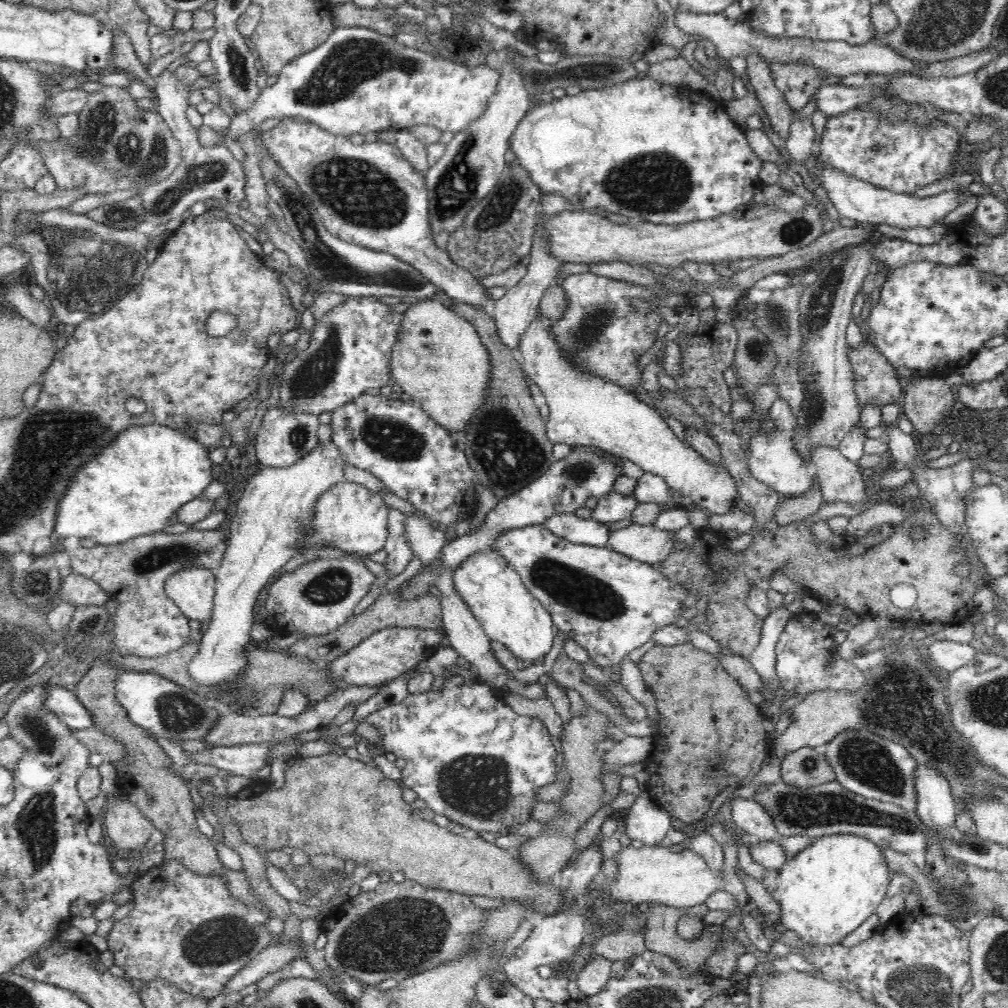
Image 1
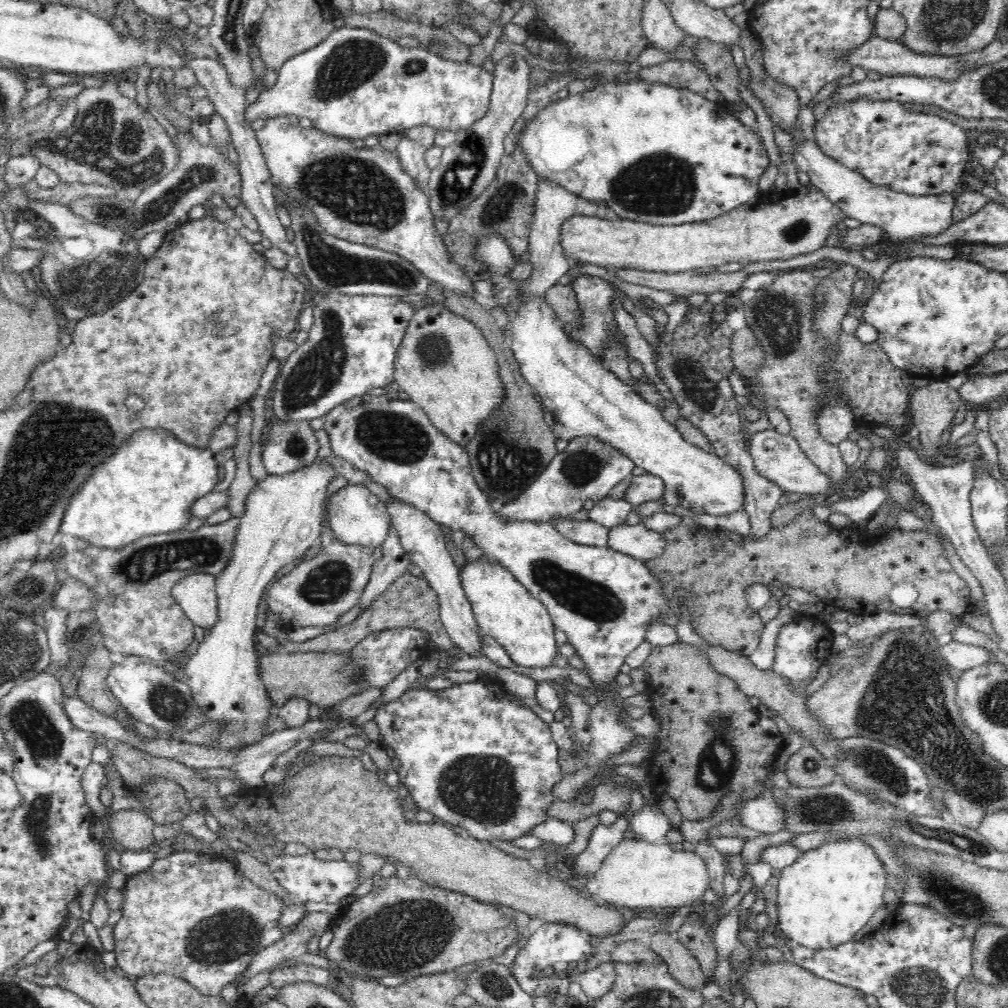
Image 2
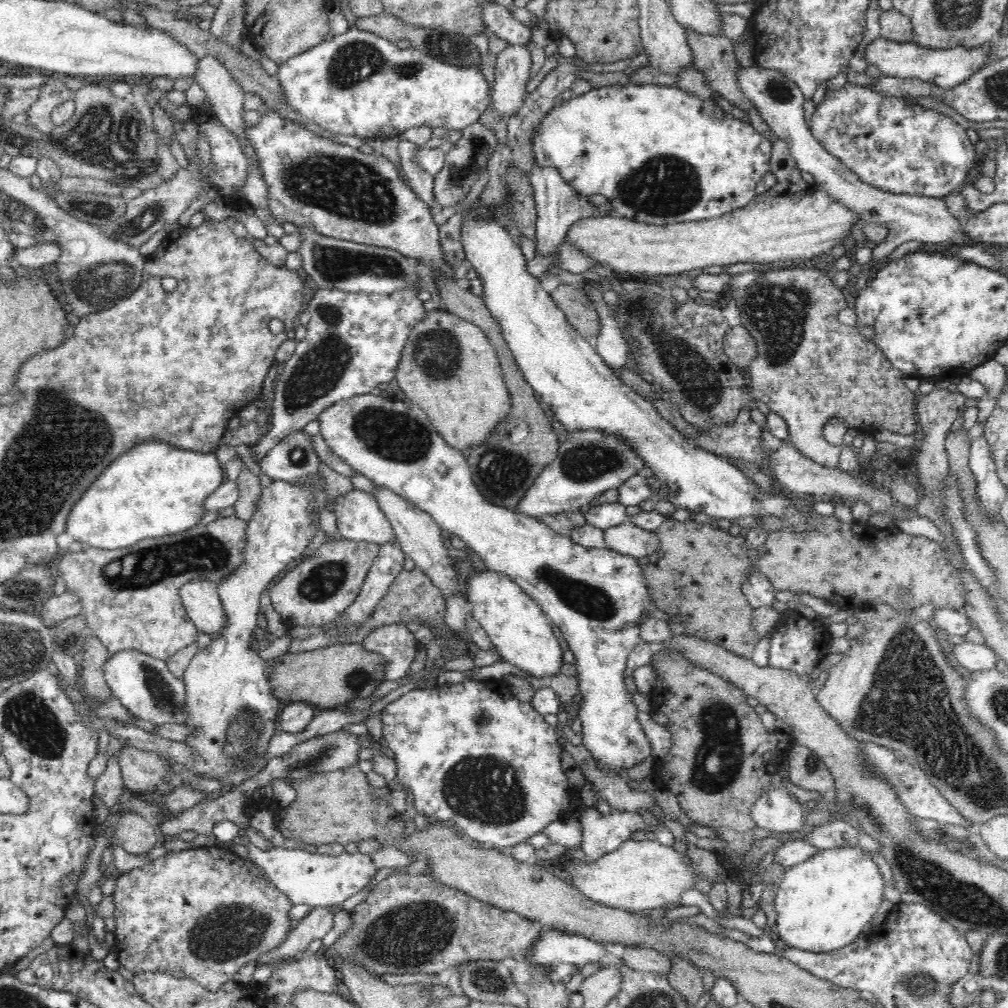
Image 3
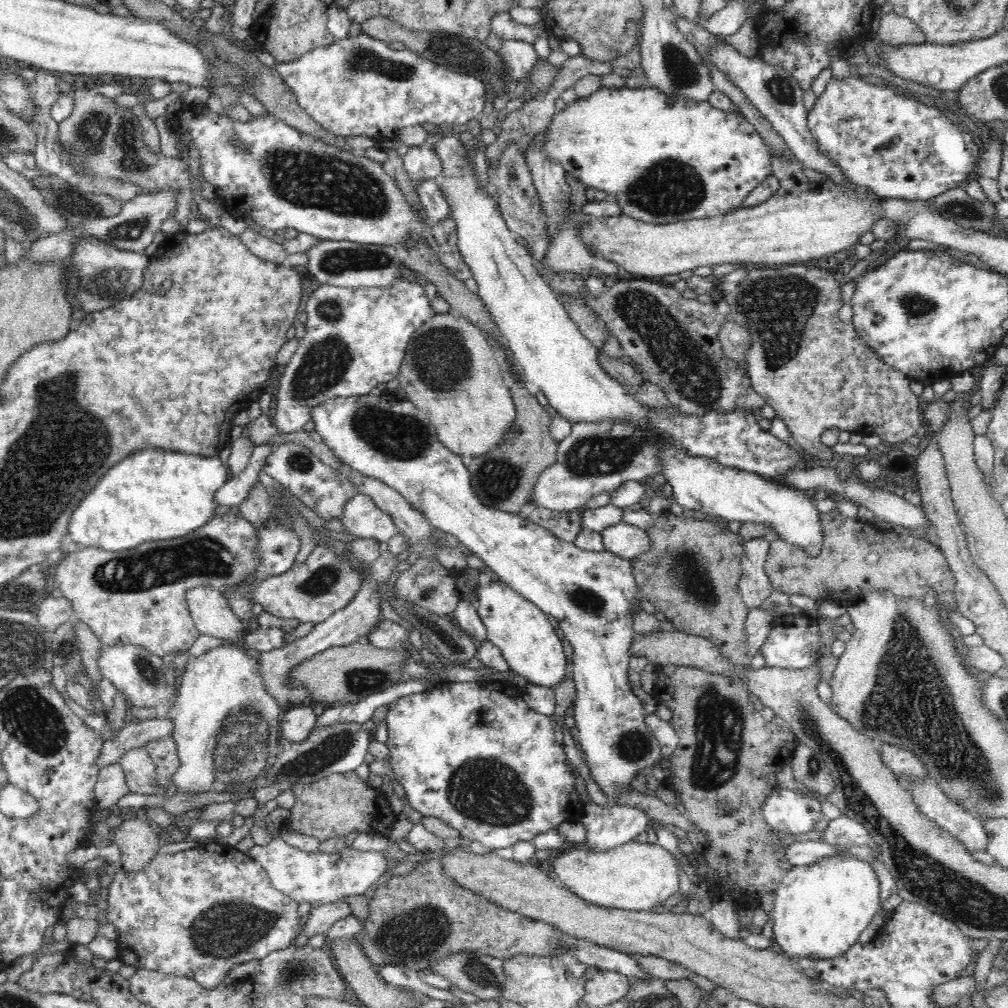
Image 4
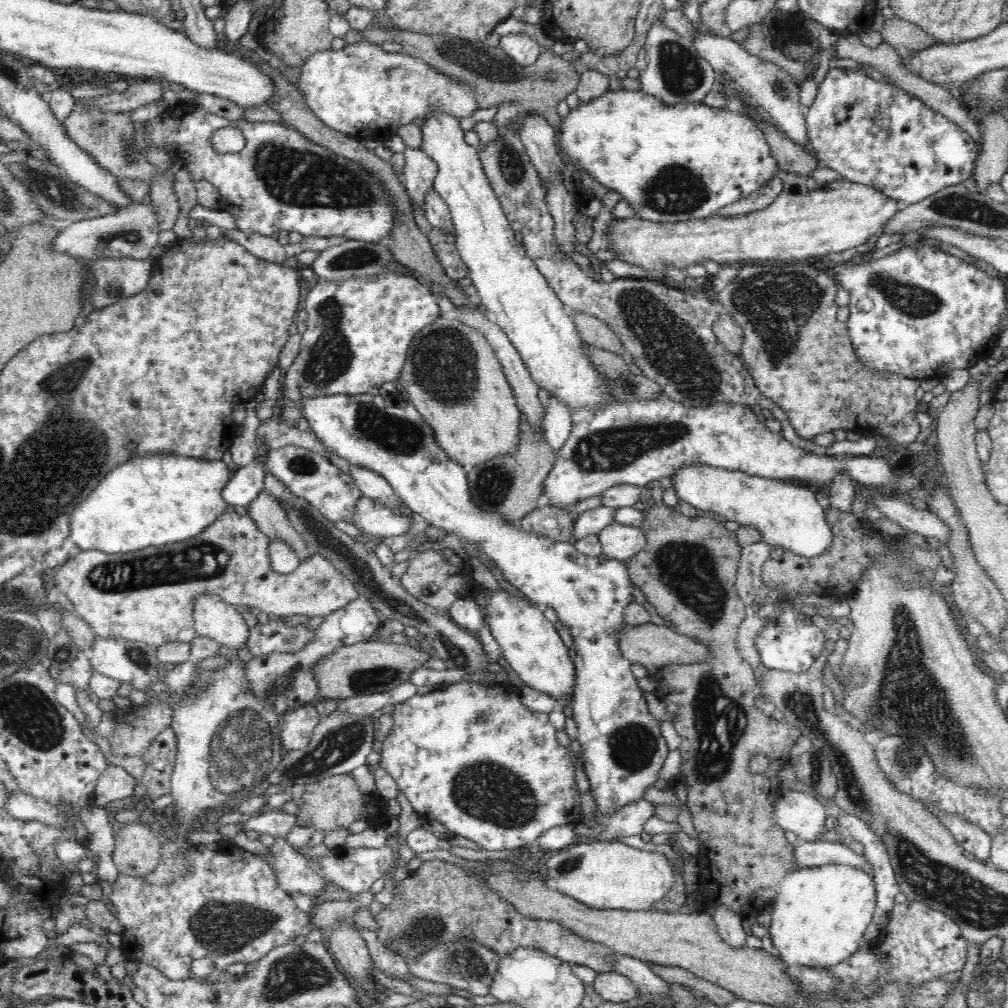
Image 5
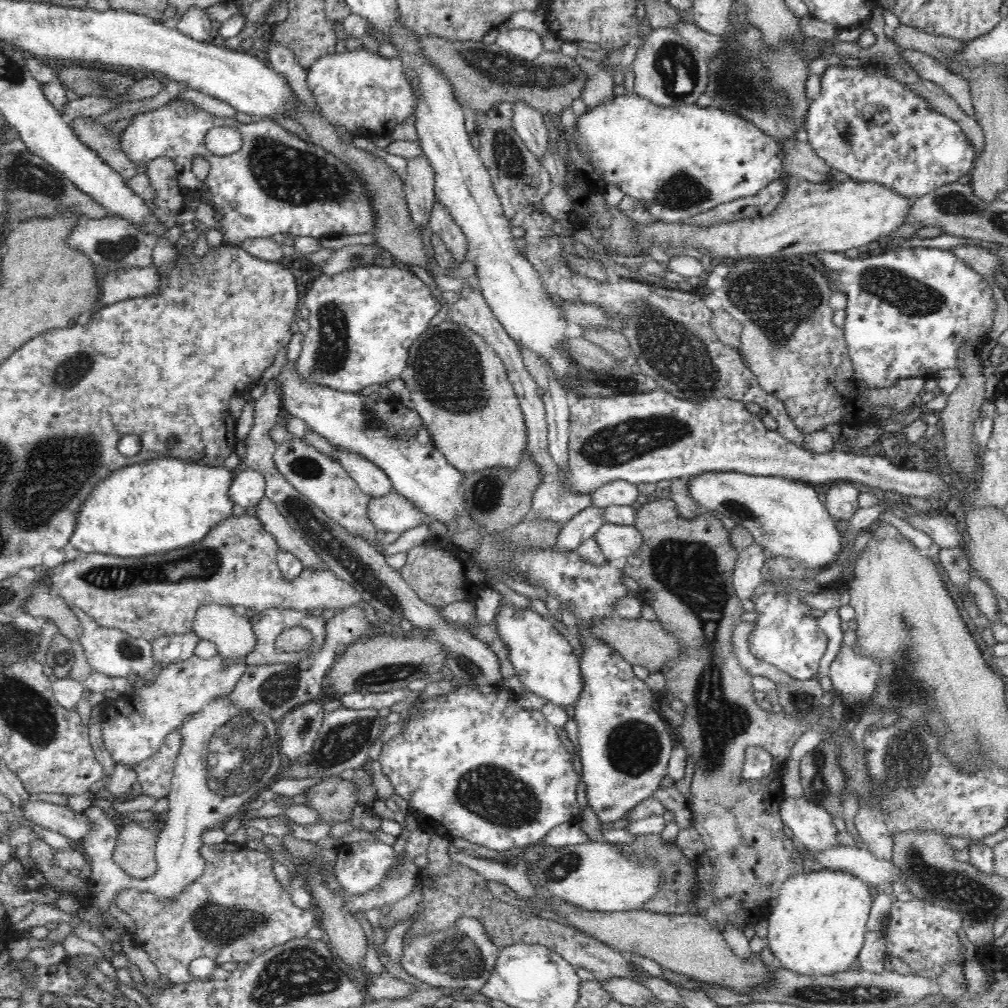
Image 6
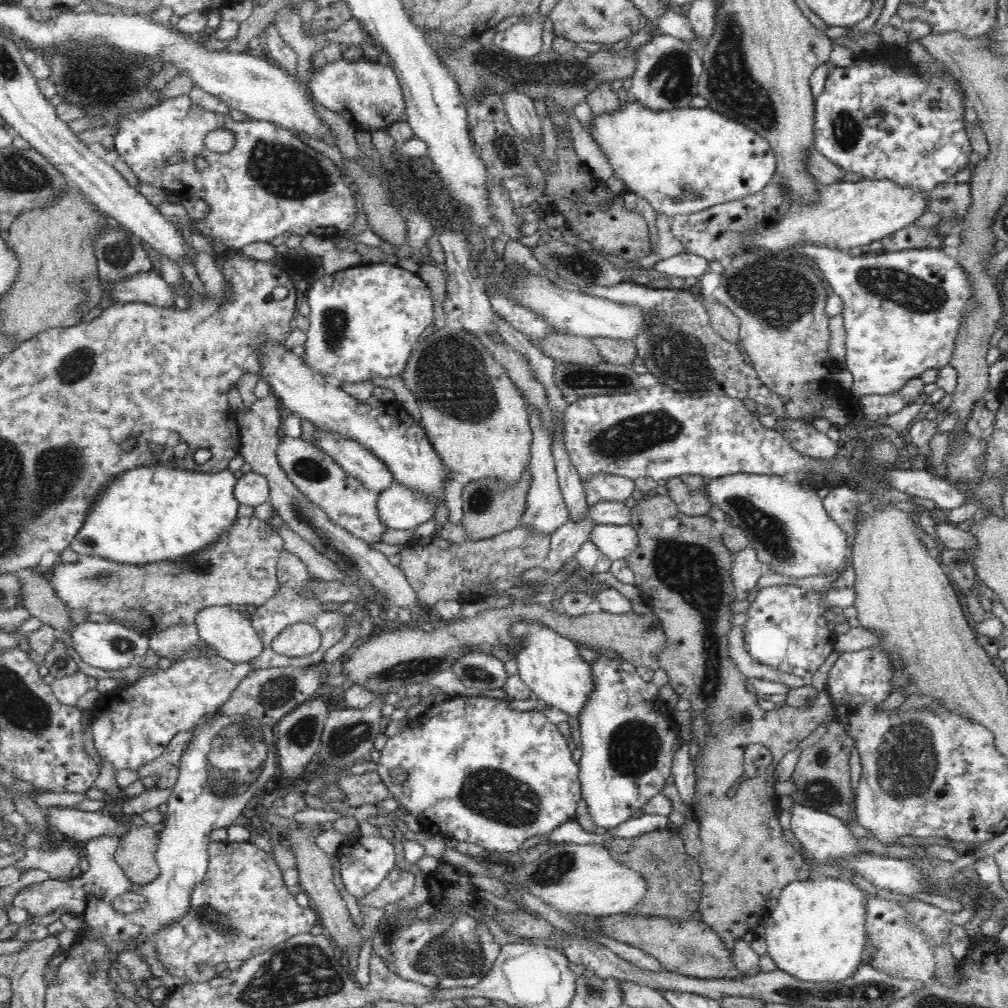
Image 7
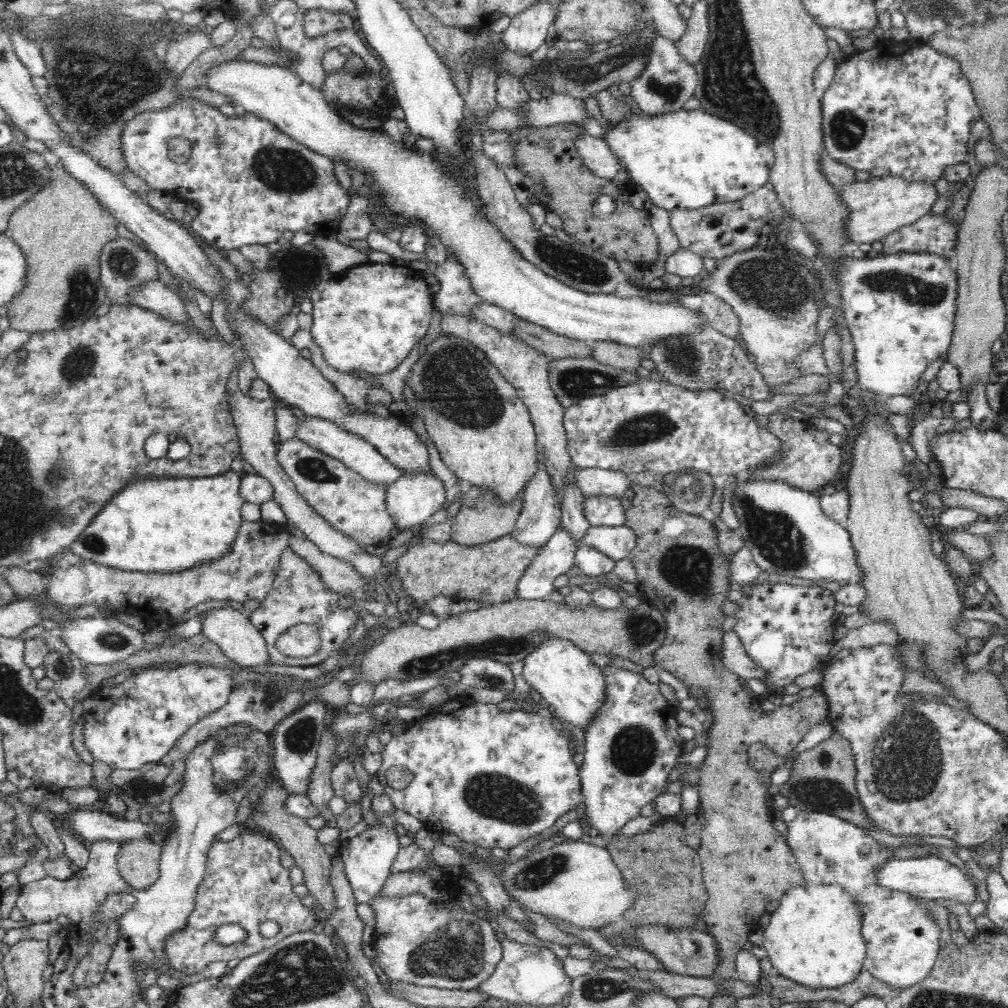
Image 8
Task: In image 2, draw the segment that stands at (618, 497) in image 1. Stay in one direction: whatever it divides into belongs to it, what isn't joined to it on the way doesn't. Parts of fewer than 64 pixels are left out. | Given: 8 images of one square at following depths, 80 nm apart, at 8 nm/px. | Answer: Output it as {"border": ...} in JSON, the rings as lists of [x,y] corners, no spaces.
{"border":[[[606,496],[595,502],[593,508],[589,510],[589,518],[610,530],[623,525],[632,507],[633,504],[625,498]]]}

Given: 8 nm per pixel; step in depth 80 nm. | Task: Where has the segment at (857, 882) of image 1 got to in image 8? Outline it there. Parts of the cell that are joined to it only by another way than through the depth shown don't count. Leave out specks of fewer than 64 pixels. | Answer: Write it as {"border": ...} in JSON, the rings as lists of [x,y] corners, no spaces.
{"border":[[[835,883],[795,885],[771,915],[763,945],[780,975],[810,988],[838,988],[856,980],[867,952],[856,894]]]}

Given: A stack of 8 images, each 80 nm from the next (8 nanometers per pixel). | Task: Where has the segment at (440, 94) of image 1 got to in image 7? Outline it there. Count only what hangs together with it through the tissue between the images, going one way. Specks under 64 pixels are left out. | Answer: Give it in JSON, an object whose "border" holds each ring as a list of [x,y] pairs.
{"border":[[[364,56],[354,61],[342,58],[315,68],[308,87],[324,108],[341,116],[356,130],[370,134],[387,130],[391,124],[400,121],[407,109],[401,82],[392,65],[382,65]]]}

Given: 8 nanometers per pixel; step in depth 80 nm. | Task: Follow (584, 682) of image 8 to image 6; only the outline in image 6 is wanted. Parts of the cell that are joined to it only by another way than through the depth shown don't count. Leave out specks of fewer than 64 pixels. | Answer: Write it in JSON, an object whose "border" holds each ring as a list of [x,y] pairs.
{"border":[[[499,603],[493,618],[494,627],[508,649],[507,658],[513,664],[515,676],[524,684],[524,688],[545,698],[551,704],[572,706],[582,692],[582,676],[578,656],[572,652],[572,646],[566,636],[560,634],[552,625],[552,620],[536,611],[521,608],[513,603]]]}

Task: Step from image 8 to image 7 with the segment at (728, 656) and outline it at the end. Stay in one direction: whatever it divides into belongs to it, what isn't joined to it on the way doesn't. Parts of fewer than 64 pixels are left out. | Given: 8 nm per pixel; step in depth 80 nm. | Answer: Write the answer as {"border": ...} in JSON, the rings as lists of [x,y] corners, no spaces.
{"border":[[[733,625],[729,632],[729,655],[731,661],[738,667],[746,679],[763,679],[786,686],[800,688],[804,684],[811,684],[811,680],[802,679],[794,674],[779,673],[773,666],[758,662],[747,649],[744,640],[745,625]]]}

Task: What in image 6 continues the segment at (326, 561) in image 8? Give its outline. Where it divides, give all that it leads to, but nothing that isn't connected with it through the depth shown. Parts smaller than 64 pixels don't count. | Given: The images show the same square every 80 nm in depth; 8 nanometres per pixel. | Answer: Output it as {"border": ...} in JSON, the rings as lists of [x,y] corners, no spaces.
{"border":[[[266,495],[256,504],[256,518],[263,528],[275,539],[280,549],[295,554],[306,568],[318,568],[324,563],[304,538],[292,529],[288,519]]]}

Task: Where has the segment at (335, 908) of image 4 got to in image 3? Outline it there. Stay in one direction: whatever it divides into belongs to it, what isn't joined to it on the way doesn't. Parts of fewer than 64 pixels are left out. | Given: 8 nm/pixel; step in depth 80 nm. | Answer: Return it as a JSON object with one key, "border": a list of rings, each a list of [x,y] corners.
{"border":[[[316,907],[294,924],[286,939],[272,951],[266,952],[256,960],[256,968],[272,962],[282,961],[299,954],[306,954],[310,944],[322,939],[334,927],[332,907]]]}

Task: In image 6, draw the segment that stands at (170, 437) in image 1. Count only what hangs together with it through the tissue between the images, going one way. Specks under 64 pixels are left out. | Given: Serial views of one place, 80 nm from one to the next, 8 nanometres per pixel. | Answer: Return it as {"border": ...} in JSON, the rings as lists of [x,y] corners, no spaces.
{"border":[[[154,457],[140,464],[124,466],[98,483],[78,508],[74,535],[70,543],[82,552],[101,552],[114,556],[144,556],[166,552],[202,541],[209,531],[232,514],[234,503],[228,497],[232,472],[224,466],[194,463],[173,457]]]}

